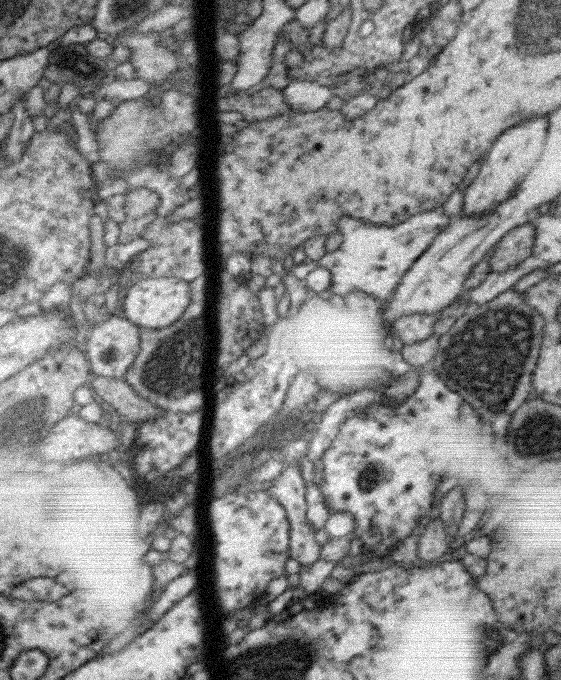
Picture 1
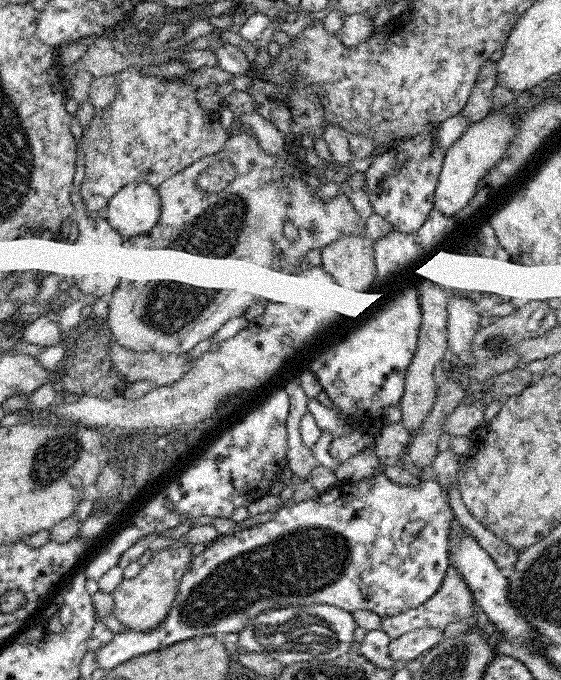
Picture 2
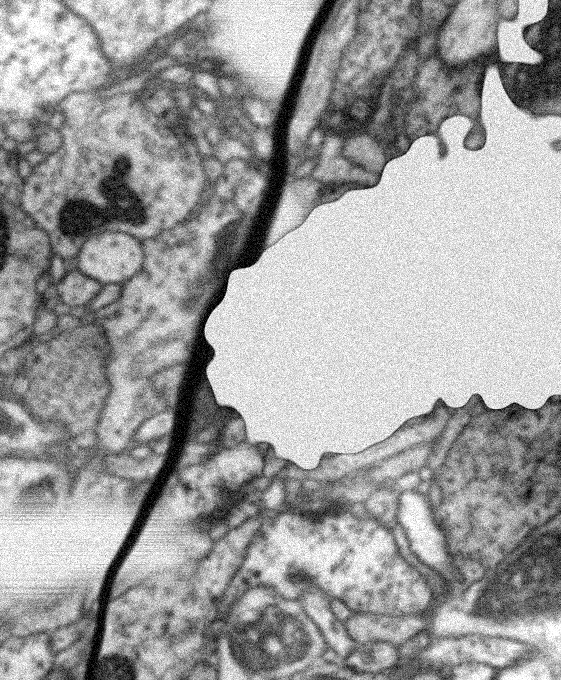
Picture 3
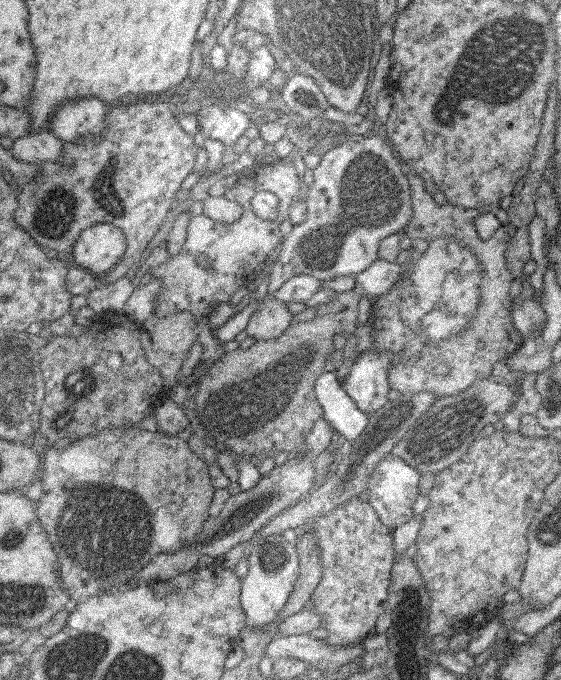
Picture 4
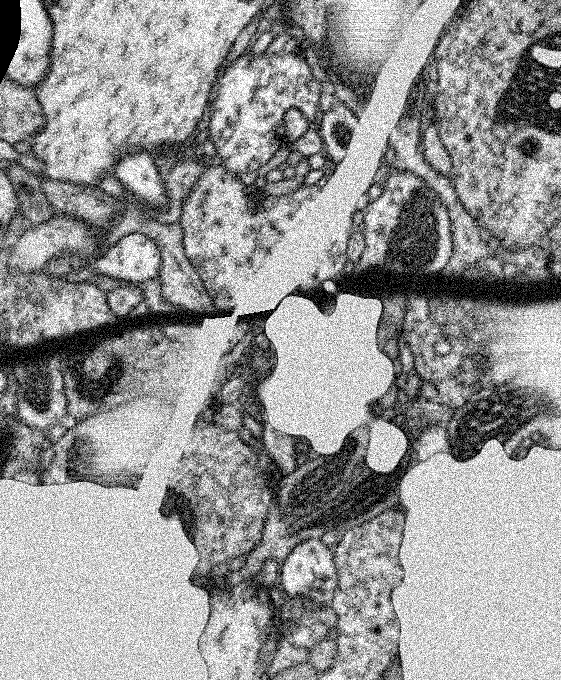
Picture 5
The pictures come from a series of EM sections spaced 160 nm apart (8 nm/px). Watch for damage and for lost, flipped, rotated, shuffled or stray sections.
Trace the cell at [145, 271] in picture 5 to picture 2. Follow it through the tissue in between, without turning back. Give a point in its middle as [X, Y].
[133, 211]

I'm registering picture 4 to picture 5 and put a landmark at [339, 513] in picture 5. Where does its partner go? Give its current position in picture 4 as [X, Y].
[298, 514]

